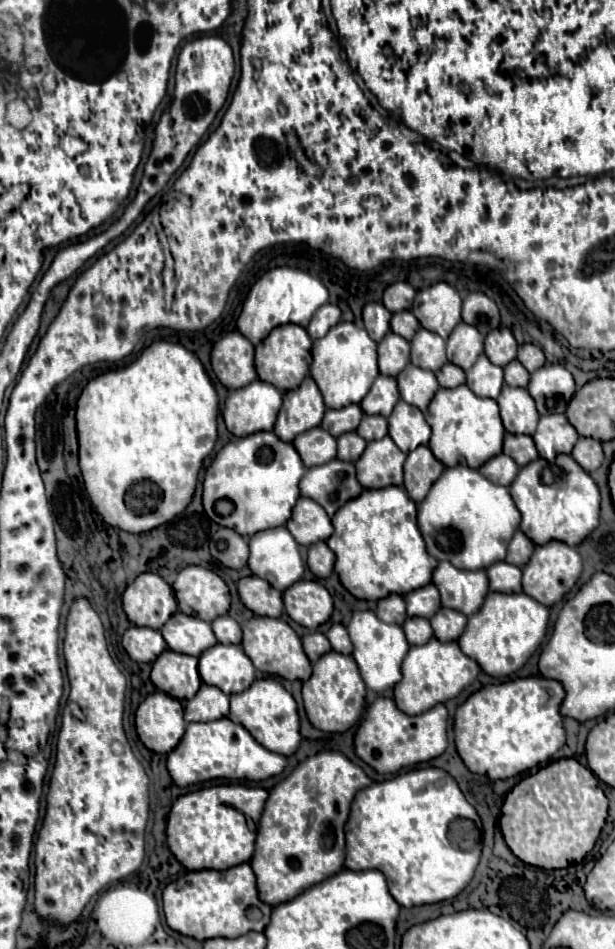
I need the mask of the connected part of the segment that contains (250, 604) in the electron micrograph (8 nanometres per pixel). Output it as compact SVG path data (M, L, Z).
M245 576L237 582L241 602L257 616L279 618L283 612L283 596L259 576Z

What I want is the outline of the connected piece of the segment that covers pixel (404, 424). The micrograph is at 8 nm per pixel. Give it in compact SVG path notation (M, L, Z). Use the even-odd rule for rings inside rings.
M399 400L393 414L387 420L389 420L389 436L399 446L401 452L409 454L417 446L429 442L431 428L425 422L419 408Z

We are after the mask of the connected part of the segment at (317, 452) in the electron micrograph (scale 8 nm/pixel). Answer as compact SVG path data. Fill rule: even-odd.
M315 428L315 430L307 430L307 434L299 434L293 446L295 450L299 450L299 456L303 458L303 464L307 468L329 462L337 454L335 438L327 434L323 428Z

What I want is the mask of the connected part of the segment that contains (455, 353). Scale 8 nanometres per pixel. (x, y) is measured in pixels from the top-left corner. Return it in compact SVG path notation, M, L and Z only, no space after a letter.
M459 322L447 340L447 358L455 366L469 370L473 362L483 354L483 336L473 326Z

